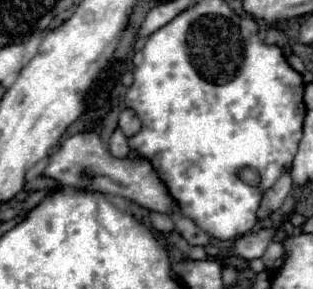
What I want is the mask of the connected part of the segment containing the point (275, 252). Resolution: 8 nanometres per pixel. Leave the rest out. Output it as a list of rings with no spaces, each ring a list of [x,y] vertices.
[[[271,241],[271,243],[269,243],[269,247],[267,247],[267,251],[265,251],[265,255],[263,255],[261,259],[263,259],[263,263],[265,263],[265,267],[267,267],[267,269],[277,267],[277,265],[281,263],[281,259],[283,259],[281,245],[279,245],[279,243],[275,243],[275,241]]]

